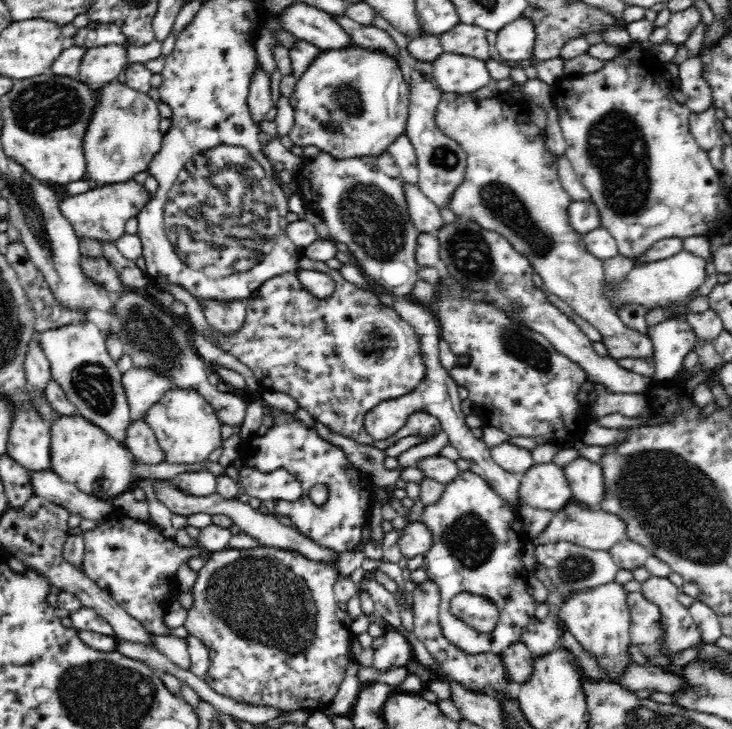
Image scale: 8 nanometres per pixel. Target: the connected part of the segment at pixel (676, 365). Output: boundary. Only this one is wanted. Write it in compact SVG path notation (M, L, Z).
M671 316L663 322L648 325L647 335L654 347L656 380L678 375L685 356L695 348L697 338L685 316Z

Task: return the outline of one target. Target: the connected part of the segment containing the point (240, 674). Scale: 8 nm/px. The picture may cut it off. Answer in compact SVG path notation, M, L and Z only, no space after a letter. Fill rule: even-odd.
M276 547L256 548L255 550L227 549L214 552L211 560L206 562L202 570L198 572L198 580L192 590L194 603L188 610L188 617L184 623L190 635L197 638L209 651L209 672L206 674L206 682L216 692L234 699L236 702L243 702L250 706L270 706L279 711L314 710L328 705L334 700L339 686L342 684L344 675L351 666L349 658L355 635L346 624L336 616L336 606L339 601L333 591L335 583L340 574L333 564L319 562L307 558L296 550L284 550Z

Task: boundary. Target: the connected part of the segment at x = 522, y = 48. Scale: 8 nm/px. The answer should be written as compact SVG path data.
M519 17L498 31L496 39L496 50L505 61L530 60L534 54L533 26L525 19Z

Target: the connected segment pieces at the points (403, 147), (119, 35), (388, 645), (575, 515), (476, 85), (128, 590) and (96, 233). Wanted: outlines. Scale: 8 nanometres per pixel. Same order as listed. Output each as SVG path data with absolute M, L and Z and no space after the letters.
M406 134L400 136L387 150L399 166L400 178L406 185L419 187L420 172L414 145Z
M90 21L86 26L77 28L74 36L68 39L68 43L85 47L87 50L108 44L126 46L126 36L116 24Z
M400 630L386 631L384 643L375 652L374 668L388 670L388 668L406 667L414 657L413 647L410 641L400 633Z
M568 504L562 510L557 511L552 516L551 522L545 529L545 532L536 539L532 539L532 544L546 544L550 542L574 542L579 546L590 548L591 550L606 550L610 551L616 547L620 542L629 540L629 533L627 524L622 521L622 518L606 512L601 508L588 508L584 509L576 504Z
M443 53L434 60L436 84L443 92L474 92L492 82L487 60L464 54Z
M130 517L123 520L102 521L93 530L82 533L82 536L85 543L85 556L81 571L85 576L108 592L108 595L130 616L140 621L148 632L155 636L172 636L173 629L164 621L164 614L180 592L176 573L184 562L188 562L190 558L200 557L199 553L195 550L180 548L174 538L163 536L152 523L144 523Z
M135 180L127 182L98 186L84 194L76 196L62 195L60 209L66 217L78 238L80 236L88 236L98 239L98 241L116 242L118 237L121 237L124 232L124 225L130 218L136 217L143 206L151 199L152 194L146 191L142 184L138 184Z

